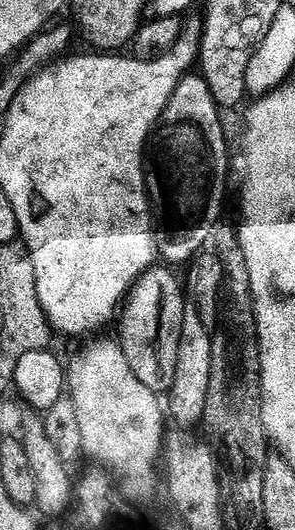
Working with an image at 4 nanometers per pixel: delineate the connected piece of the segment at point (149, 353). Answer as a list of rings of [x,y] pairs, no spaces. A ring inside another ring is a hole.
[[[156,264],[150,270],[146,270],[139,281],[132,287],[121,310],[121,319],[118,321],[119,336],[117,342],[123,347],[123,352],[133,368],[134,375],[142,384],[151,388],[158,396],[163,396],[173,388],[173,382],[161,382],[161,328],[159,328],[159,314],[165,300],[165,294],[169,288],[169,278],[176,278],[174,269]]]

